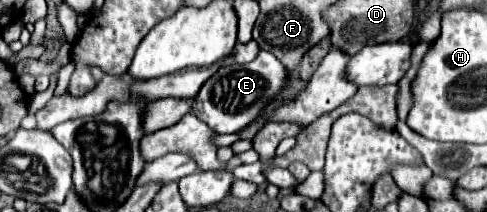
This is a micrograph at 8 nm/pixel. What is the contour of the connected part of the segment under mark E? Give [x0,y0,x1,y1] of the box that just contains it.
[191,50,287,134]

